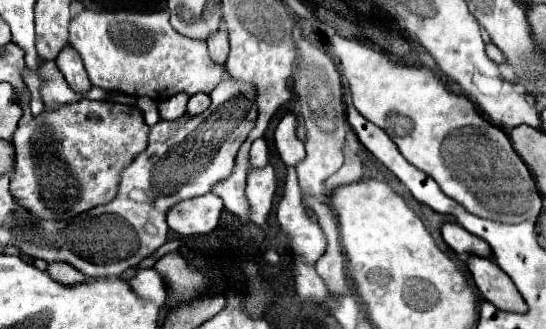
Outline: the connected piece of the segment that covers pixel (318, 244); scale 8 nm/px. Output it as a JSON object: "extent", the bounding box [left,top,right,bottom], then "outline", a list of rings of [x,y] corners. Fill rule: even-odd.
{"extent":[277,169,325,263],"outline":[[[287,169],[283,199],[277,205],[277,221],[289,235],[293,251],[297,251],[307,263],[315,263],[325,251],[325,235],[317,221],[313,221],[301,203],[301,191],[297,185],[295,169]]]}

